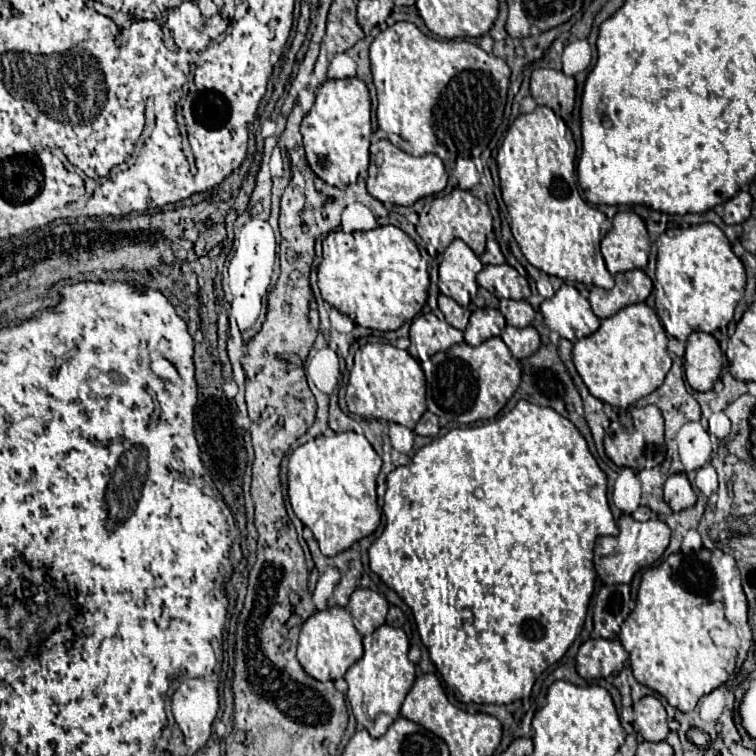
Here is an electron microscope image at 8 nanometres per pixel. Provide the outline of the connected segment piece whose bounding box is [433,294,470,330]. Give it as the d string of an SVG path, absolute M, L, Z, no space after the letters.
M440 294L440 296L438 296L438 308L440 308L440 310L436 309L433 313L439 319L442 318L442 312L448 324L452 324L452 326L454 326L454 328L458 328L458 330L464 330L464 328L466 328L468 318L470 318L470 310L468 310L468 308L458 306L452 298L448 298L448 296L444 296L444 294Z

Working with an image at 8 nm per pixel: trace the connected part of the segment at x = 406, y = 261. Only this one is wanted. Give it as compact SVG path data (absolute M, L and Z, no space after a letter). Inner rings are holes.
M378 226L368 232L330 232L324 238L324 256L318 268L318 288L322 298L336 308L338 312L350 316L350 320L358 326L372 330L398 330L402 324L410 322L416 314L420 314L426 304L430 285L426 260L420 256L416 242L396 226Z

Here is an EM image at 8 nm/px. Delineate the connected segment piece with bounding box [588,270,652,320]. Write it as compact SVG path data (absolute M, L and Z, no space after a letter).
M632 270L616 274L616 286L612 290L592 288L588 300L594 314L600 320L604 320L630 304L644 302L650 296L650 292L652 292L652 280L642 270Z

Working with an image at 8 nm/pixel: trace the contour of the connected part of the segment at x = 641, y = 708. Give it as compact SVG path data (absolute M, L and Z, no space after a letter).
M644 696L634 704L634 730L648 742L662 742L668 736L666 710L656 696Z

